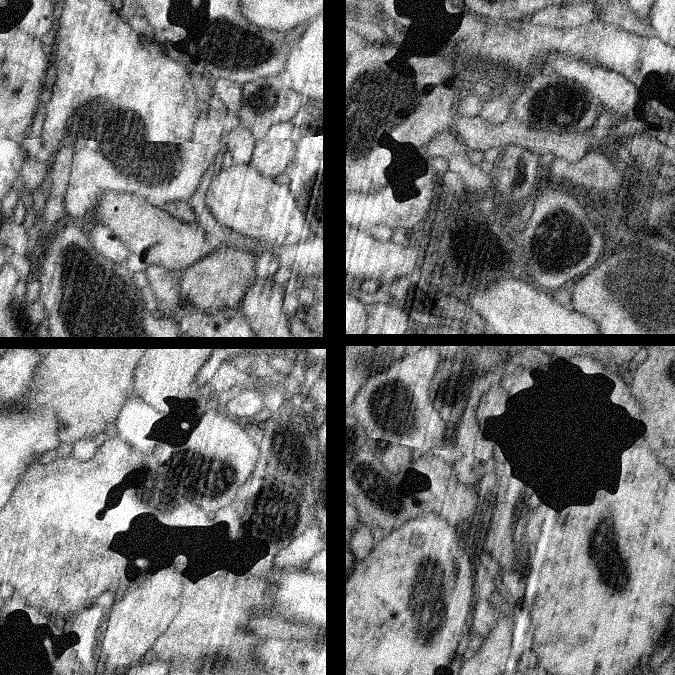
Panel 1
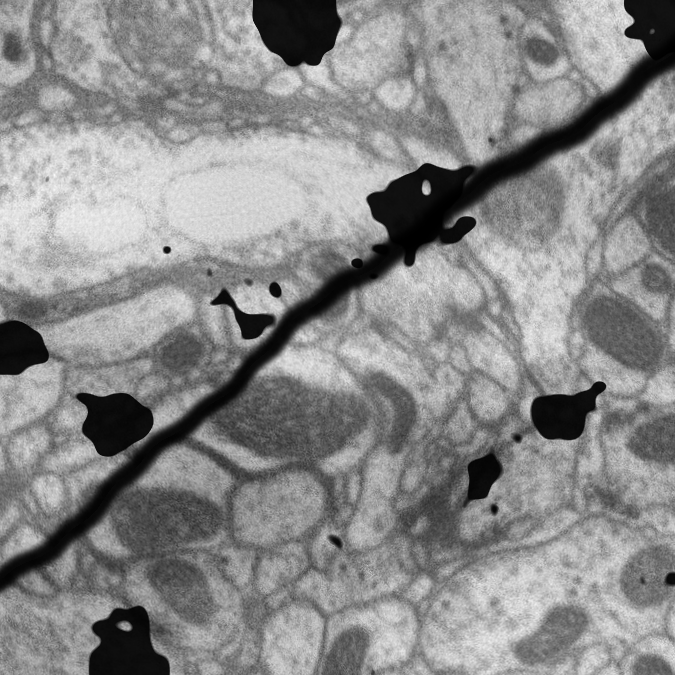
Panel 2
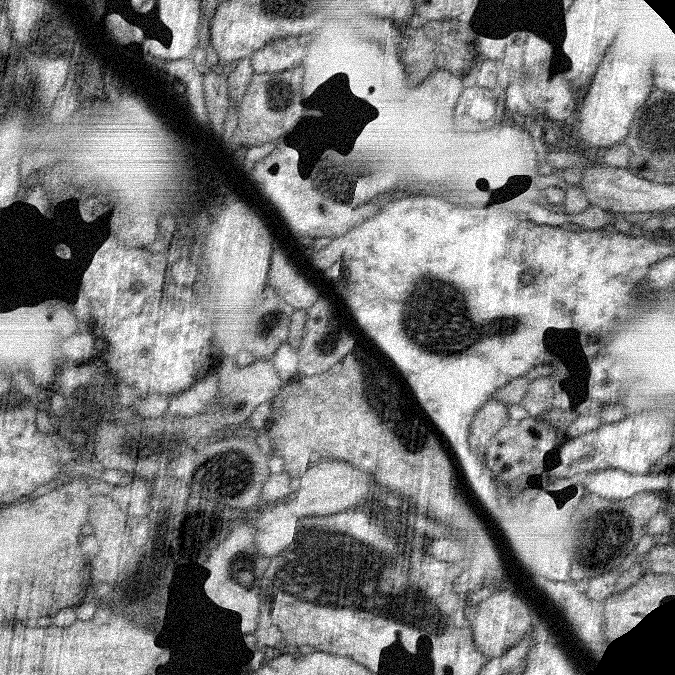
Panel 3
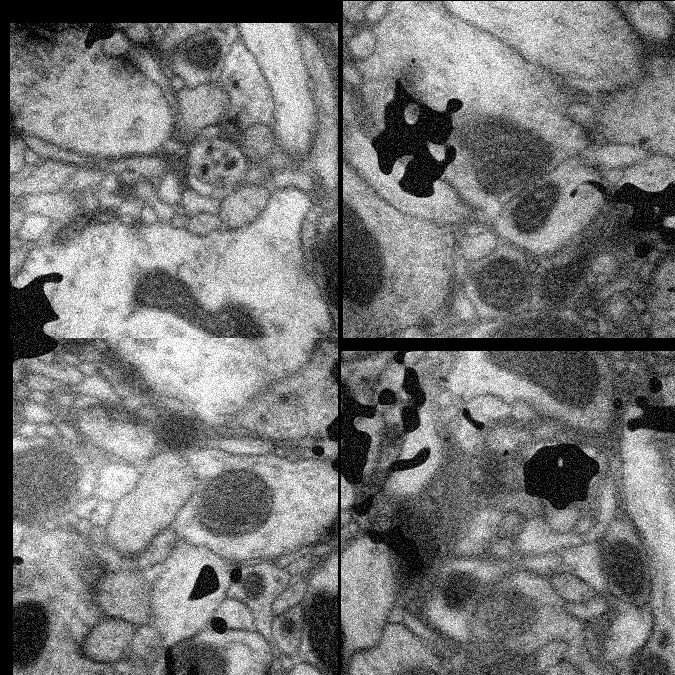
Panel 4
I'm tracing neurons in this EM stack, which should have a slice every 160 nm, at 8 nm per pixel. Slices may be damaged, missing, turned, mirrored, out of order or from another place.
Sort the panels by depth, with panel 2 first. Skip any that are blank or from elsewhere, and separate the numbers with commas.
2, 3, 4, 1

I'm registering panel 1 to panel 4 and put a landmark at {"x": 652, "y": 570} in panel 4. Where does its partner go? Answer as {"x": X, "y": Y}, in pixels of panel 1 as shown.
{"x": 574, "y": 71}

